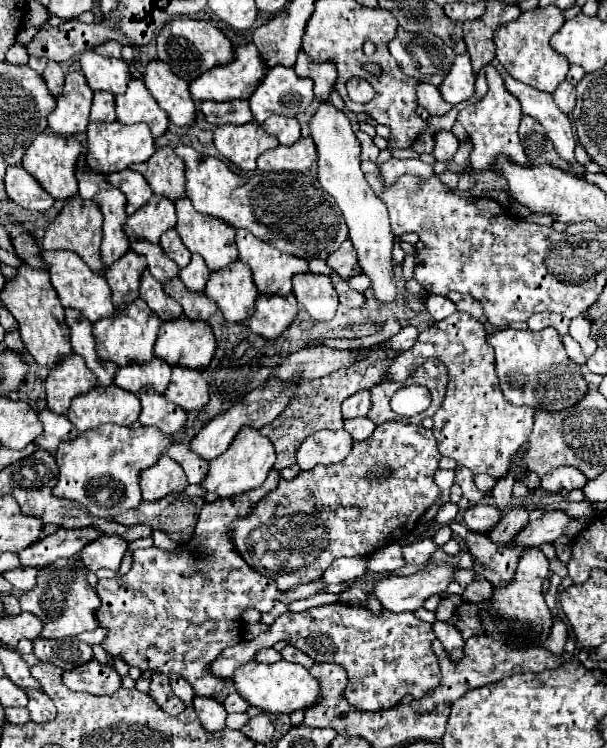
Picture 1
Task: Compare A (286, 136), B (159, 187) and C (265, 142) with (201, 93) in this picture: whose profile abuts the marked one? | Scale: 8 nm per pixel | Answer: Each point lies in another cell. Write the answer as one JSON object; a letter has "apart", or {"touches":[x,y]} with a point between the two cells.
{"A":"apart","B":"apart","C":"apart"}

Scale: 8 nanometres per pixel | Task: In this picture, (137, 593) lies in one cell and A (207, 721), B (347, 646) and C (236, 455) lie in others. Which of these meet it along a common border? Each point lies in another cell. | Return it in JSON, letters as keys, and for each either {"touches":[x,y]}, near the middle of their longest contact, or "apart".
{"A":{"touches":[204,695]},"B":{"touches":[216,659]},"C":{"touches":[249,490]}}

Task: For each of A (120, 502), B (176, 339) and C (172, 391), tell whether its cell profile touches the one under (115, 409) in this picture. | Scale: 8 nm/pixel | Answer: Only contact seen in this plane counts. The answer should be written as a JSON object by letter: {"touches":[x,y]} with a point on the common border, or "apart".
{"A":{"touches":[105,424]},"B":"apart","C":"apart"}

